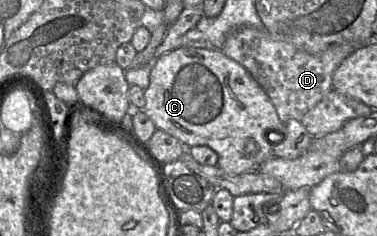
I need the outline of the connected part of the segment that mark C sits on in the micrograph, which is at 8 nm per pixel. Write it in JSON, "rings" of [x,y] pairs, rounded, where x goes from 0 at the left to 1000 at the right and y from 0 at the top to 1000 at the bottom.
{"rings":[[[469,199],[419,246],[395,339],[395,369],[382,386],[387,441],[379,470],[414,542],[501,623],[554,623],[578,657],[576,703],[602,737],[634,742],[682,725],[700,682],[729,665],[724,619],[751,593],[756,521],[740,504],[714,407],[671,322],[589,212],[562,199]]]}

